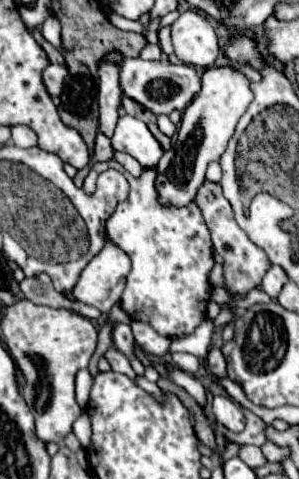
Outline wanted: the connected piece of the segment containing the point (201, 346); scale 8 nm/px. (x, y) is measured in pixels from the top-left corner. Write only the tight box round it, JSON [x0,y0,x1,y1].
[170,319,214,359]

